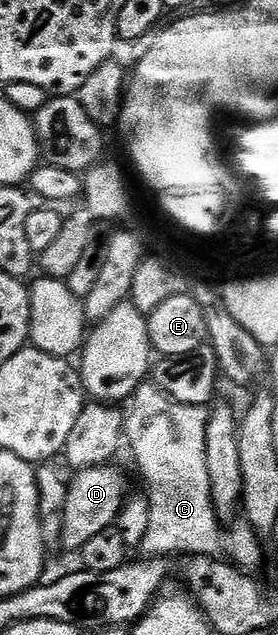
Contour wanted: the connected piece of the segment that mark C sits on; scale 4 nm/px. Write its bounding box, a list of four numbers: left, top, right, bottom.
[124,383,261,571]

